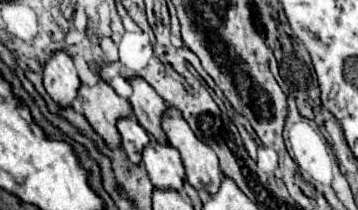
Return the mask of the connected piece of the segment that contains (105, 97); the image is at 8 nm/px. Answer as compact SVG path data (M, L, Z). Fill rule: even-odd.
M99 79L93 87L81 83L79 101L83 115L89 119L93 129L107 141L111 149L119 147L119 133L115 133L115 117L129 117L131 105L127 99L119 97L115 89Z

